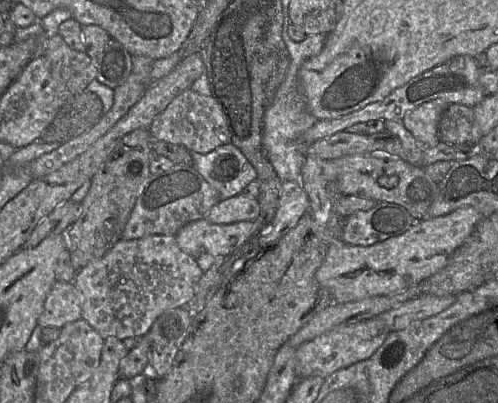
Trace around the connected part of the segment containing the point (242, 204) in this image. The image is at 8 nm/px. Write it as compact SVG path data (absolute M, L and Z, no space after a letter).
M243 193L220 200L209 211L206 220L214 224L233 224L241 221L256 221L261 212L258 198Z

